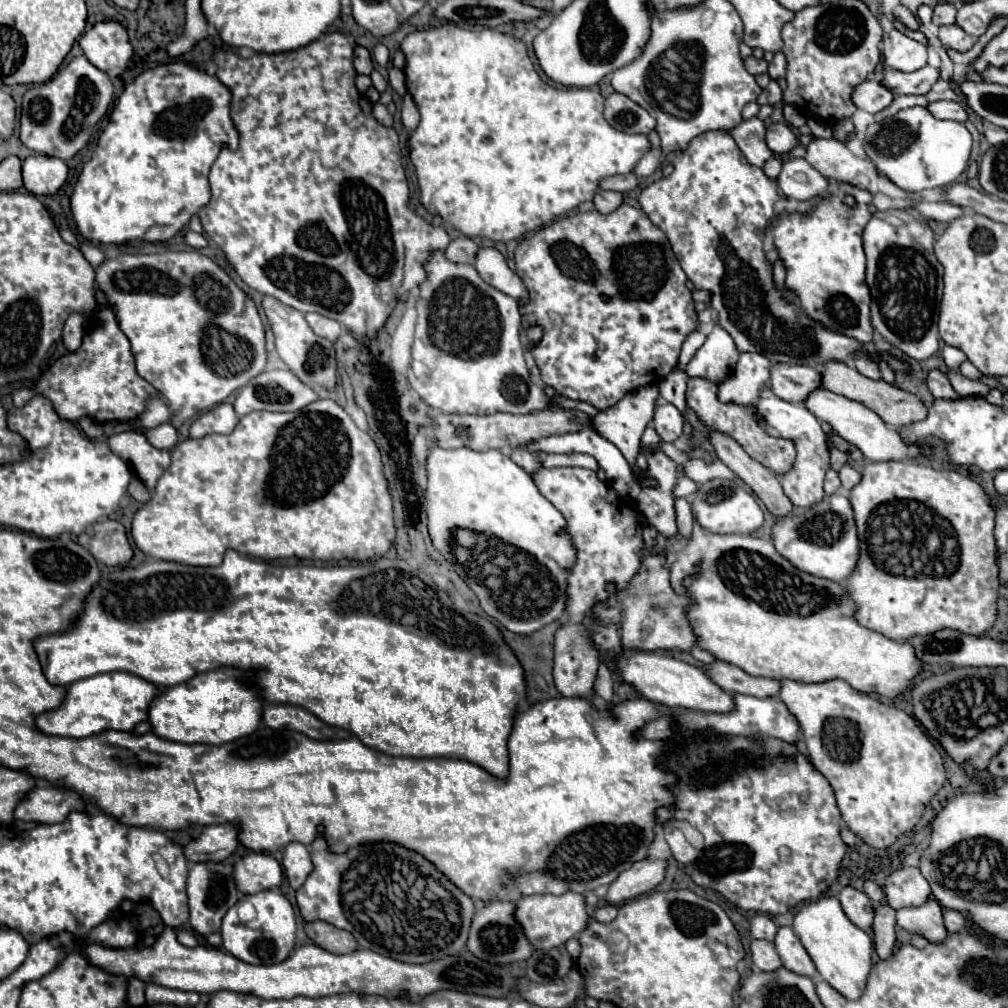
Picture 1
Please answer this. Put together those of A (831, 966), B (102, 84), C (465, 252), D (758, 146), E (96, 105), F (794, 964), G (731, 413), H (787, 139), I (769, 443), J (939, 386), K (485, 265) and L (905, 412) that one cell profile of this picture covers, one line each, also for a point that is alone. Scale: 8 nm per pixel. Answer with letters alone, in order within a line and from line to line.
A
B E
C
D
F
G I
H
J
K
L

